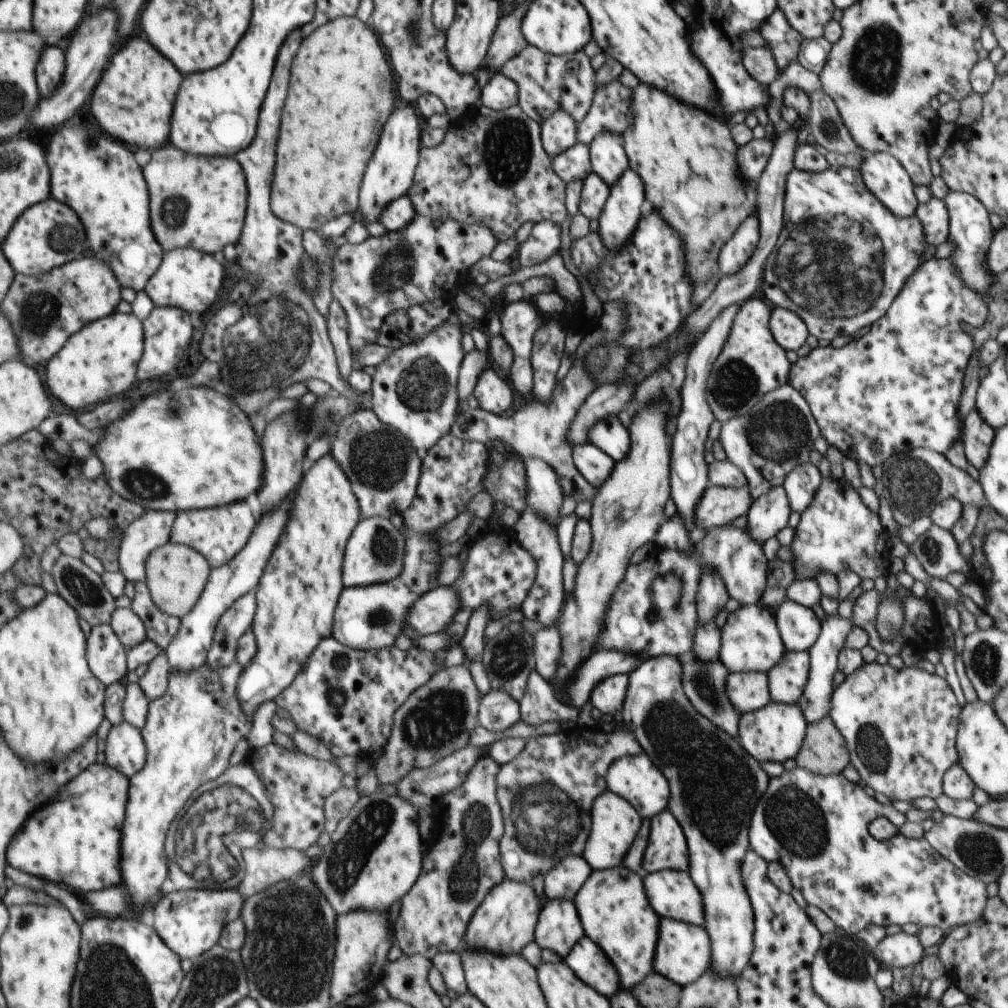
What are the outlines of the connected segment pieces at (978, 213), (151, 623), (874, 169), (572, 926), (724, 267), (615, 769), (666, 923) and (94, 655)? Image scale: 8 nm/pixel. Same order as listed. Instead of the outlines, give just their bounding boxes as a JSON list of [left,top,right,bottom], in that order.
[[943,191,996,296],[131,582,181,650],[860,153,919,217],[535,901,585,960],[718,214,760,276],[606,752,670,818],[653,917,711,987],[89,623,128,686]]

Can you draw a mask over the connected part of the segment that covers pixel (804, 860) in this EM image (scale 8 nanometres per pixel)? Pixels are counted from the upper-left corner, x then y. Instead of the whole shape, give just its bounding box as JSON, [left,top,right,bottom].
[749,767,990,936]

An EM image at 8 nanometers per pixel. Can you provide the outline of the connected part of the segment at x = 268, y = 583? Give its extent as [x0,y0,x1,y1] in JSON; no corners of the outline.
[242,454,360,718]

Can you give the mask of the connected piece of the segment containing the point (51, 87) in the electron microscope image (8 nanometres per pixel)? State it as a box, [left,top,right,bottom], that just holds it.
[37,46,64,98]

